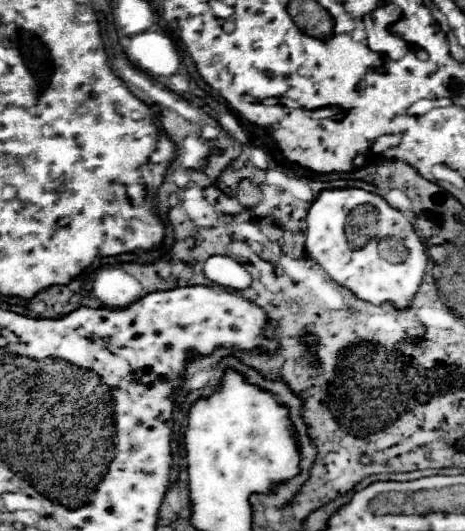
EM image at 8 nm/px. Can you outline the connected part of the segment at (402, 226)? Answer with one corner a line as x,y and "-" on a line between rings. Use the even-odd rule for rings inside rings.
355,187
325,189
315,197
307,213
305,247
307,247
307,253
339,285
351,289
357,297
369,303
381,305
389,301
397,309
409,307
409,299
417,293
427,265
425,245
415,233
409,219
401,211
393,209
381,195
365,191
365,189
355,189
-
347,215
353,229
349,231
349,235
347,235
-
375,217
381,217
381,221
-
395,233
401,233
401,241
405,247
399,247
395,239
383,239
-
353,237
365,237
365,243
357,247
355,245
357,241
351,241

